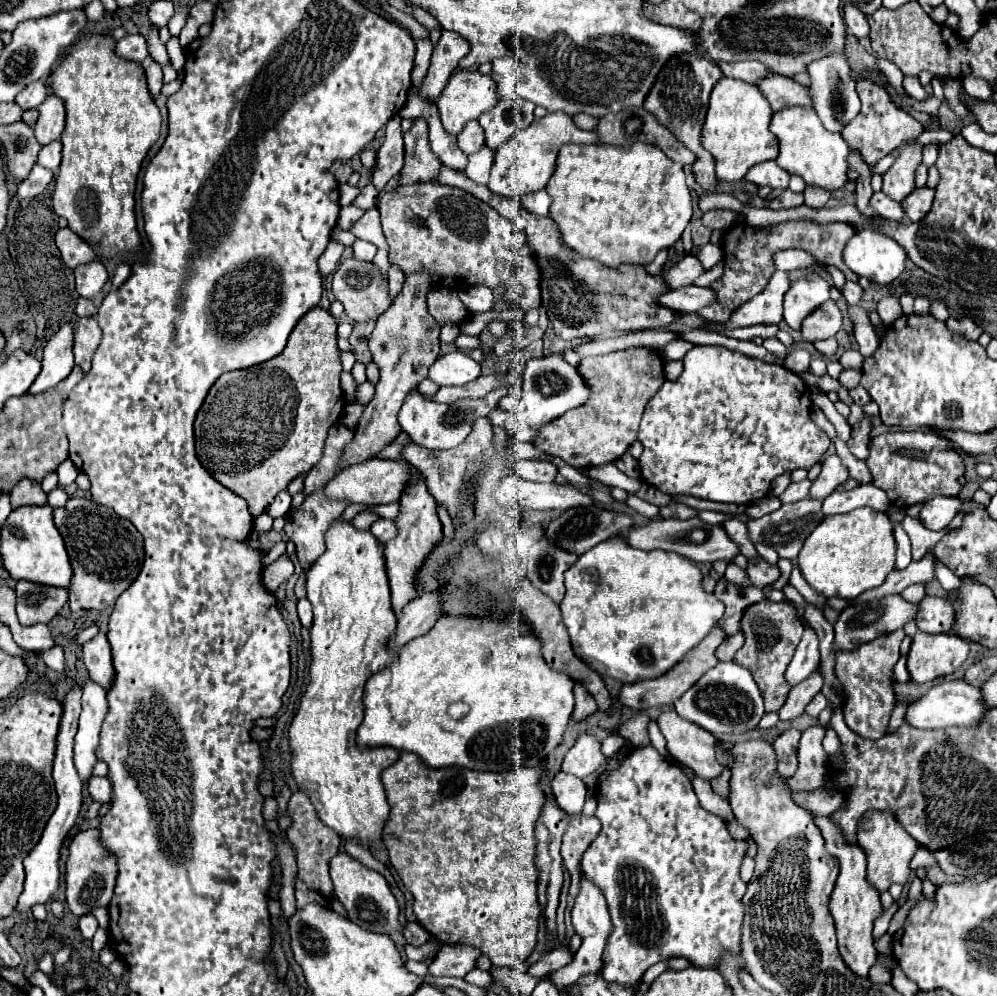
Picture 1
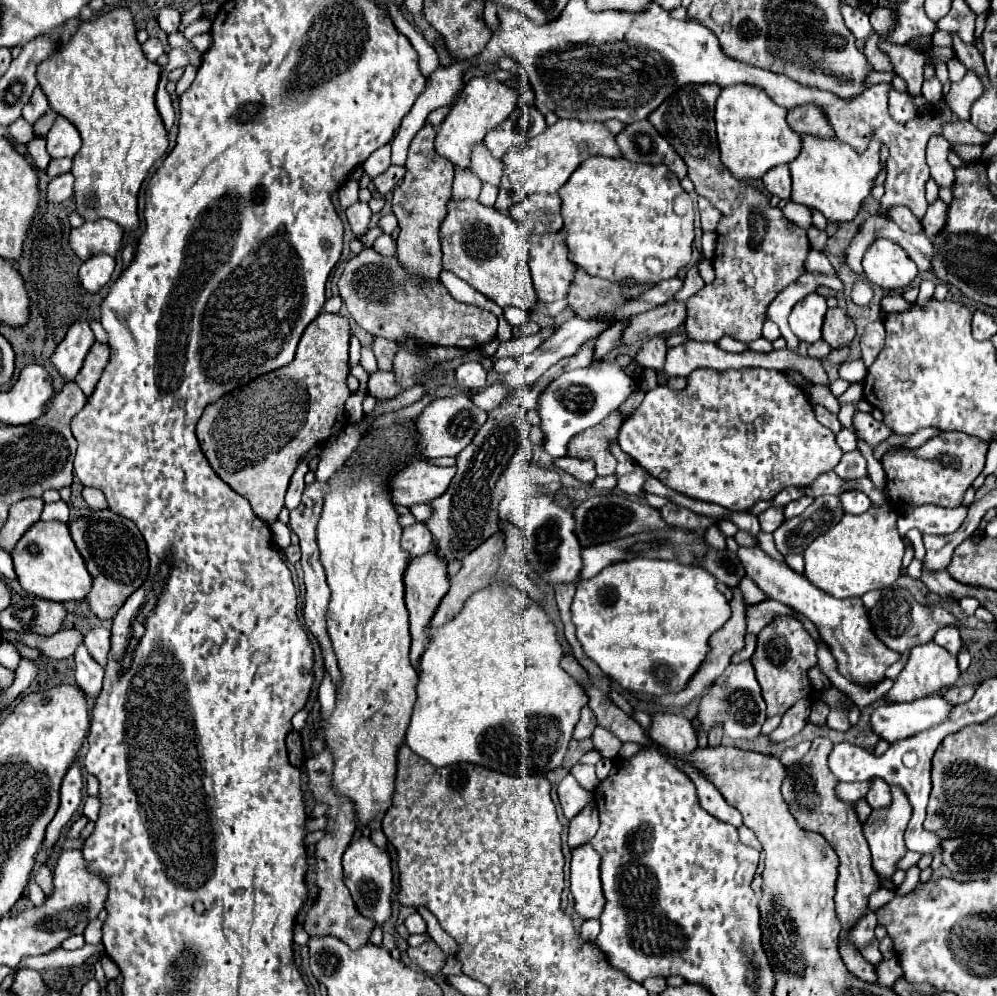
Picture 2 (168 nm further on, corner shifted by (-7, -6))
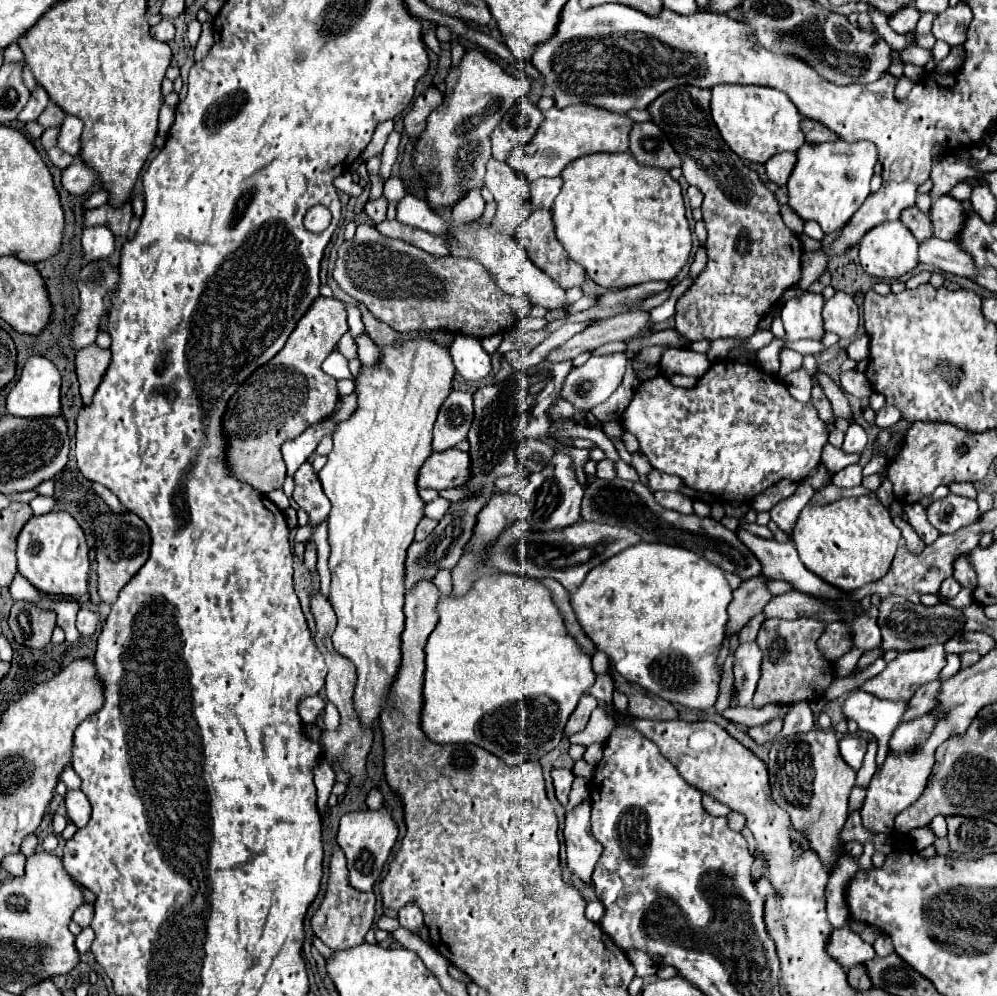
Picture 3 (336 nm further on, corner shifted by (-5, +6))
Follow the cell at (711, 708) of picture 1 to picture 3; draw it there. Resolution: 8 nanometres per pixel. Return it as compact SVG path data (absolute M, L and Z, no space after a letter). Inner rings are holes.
M755 642L739 644L739 648L735 650L735 662L733 662L735 684L733 686L735 686L737 706L751 706L753 692L761 676L761 662L763 662L763 652Z

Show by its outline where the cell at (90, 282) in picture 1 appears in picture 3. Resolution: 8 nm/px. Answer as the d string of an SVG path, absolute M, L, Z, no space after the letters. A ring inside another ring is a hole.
M91 226L83 230L85 260L101 260L113 254L113 232L105 226Z

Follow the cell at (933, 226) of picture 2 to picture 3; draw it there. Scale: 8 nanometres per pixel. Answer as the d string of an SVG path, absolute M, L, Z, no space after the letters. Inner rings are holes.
M941 196L931 206L931 220L933 220L933 234L941 240L957 240L959 232L965 226L967 210L961 202L951 196Z

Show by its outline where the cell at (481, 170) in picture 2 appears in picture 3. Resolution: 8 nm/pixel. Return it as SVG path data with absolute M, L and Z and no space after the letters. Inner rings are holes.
M489 160L487 164L487 174L485 174L485 186L493 192L495 196L495 202L497 202L497 212L495 212L495 218L493 218L493 230L499 232L499 234L505 234L505 236L515 236L517 228L523 224L523 220L531 214L531 192L529 192L529 182L519 176L517 172L511 170L509 164L501 164L499 160Z

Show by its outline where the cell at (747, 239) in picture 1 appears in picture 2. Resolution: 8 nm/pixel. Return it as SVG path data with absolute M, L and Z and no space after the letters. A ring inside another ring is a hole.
M685 84L651 112L649 122L659 128L659 134L679 152L679 156L683 156L695 192L723 212L717 226L719 238L713 258L715 280L687 300L689 312L685 332L691 340L701 342L715 342L723 336L753 342L761 338L767 304L771 304L787 284L801 276L803 260L811 246L803 228L787 220L779 208L769 206L759 190L735 180L735 176L723 168L713 118L719 92L721 88L717 84Z

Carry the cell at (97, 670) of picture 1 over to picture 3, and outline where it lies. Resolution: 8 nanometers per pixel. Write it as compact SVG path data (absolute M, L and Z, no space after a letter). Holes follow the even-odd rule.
M79 608L79 612L77 612L77 622L75 622L75 624L77 624L77 630L81 632L81 636L89 638L89 636L93 636L95 630L97 630L99 614L91 612L89 608Z

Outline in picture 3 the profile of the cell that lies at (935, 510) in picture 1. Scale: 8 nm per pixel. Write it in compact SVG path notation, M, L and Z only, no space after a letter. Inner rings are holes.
M947 494L941 500L935 500L927 508L929 522L941 532L941 534L953 534L963 526L975 524L981 518L977 500L963 498L957 494Z

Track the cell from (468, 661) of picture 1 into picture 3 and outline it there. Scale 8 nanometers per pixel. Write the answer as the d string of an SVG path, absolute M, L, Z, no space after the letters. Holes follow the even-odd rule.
M517 574L481 576L473 584L473 588L467 592L467 596L459 596L459 598L447 596L447 598L439 600L437 614L439 614L437 628L429 636L429 642L427 642L427 648L425 648L425 654L427 654L427 672L425 672L425 690L423 690L425 704L423 704L423 714L421 714L423 732L433 742L437 742L437 744L473 742L473 744L485 748L487 752L495 754L497 758L501 758L509 766L517 766L517 764L521 764L525 760L539 760L541 756L545 756L547 752L551 752L559 744L559 740L563 738L563 728L565 728L571 712L575 710L581 694L585 694L595 684L595 674L591 670L591 656L587 652L583 652L579 648L579 644L567 634L563 616L559 614L557 606L553 604L549 588L543 586L541 582L535 582L531 578L517 576Z

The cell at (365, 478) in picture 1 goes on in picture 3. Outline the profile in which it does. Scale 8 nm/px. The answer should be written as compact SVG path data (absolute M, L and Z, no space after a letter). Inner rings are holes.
M457 448L445 450L441 454L433 452L419 472L417 486L419 488L433 488L433 490L461 486L471 476L469 468L471 468L469 452L461 452Z

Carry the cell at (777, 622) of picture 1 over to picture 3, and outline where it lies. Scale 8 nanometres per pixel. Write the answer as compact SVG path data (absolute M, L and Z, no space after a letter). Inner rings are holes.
M769 618L757 636L757 644L763 650L761 678L753 696L753 708L765 704L795 704L823 696L835 680L835 664L827 662L823 652L817 648L817 640L825 630L825 622L813 618L781 620Z

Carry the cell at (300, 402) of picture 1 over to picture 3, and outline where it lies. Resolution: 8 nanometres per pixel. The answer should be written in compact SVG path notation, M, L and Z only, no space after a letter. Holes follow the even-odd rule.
M319 296L297 322L293 336L289 336L289 344L285 344L273 360L257 368L233 394L223 418L229 442L227 460L233 476L265 494L283 486L287 468L281 458L281 444L329 418L339 400L335 378L325 374L321 364L347 330L345 304L337 298Z

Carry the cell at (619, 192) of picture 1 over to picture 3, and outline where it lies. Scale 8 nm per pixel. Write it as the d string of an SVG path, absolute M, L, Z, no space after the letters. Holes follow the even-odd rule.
M587 154L565 166L561 172L563 190L553 202L551 214L557 240L569 258L581 264L587 276L607 290L621 290L649 280L671 282L687 264L691 254L691 230L685 218L681 186L667 170L639 164L627 154Z

